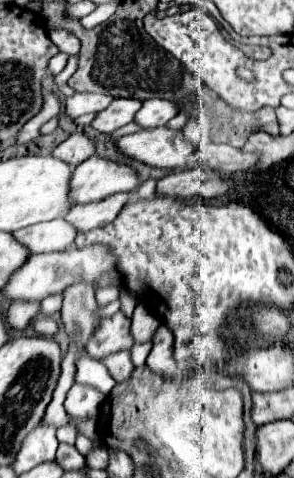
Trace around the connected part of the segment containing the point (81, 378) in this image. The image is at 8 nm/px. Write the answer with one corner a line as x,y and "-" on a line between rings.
82,350
80,356
78,356
74,382
76,382
76,384
88,384
88,386
104,392
106,396
108,396
110,390
114,388
114,378
112,378
110,372
106,370
106,366
104,366
102,362
90,358
90,356
86,354
86,350

